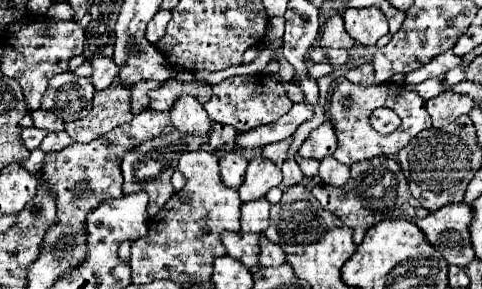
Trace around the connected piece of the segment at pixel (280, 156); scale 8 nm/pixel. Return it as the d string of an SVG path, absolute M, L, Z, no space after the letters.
M286 139L286 141L280 141L280 143L270 143L262 149L262 155L266 155L270 161L274 161L276 165L284 163L286 157L288 157L288 149L290 149L290 143L292 139Z

